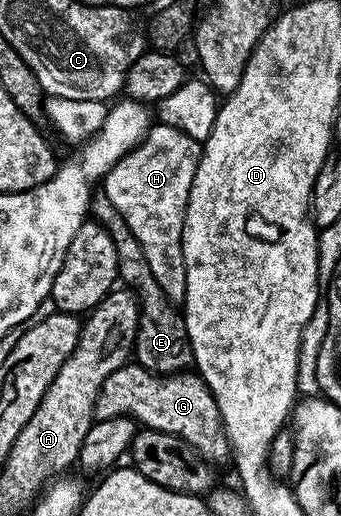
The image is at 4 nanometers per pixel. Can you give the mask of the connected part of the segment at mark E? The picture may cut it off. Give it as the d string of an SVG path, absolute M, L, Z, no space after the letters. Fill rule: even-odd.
M105 193L91 194L89 214L93 222L100 224L108 237L112 237L112 245L116 245L119 280L138 298L138 328L132 352L137 366L167 377L185 372L194 361L185 314L175 304L170 303L168 297L164 297L164 289L160 289L156 276L152 274L152 268L148 266L148 257L144 257L144 249L140 249L140 241L132 237L128 221L120 217L120 209L116 209L116 205L108 201Z

